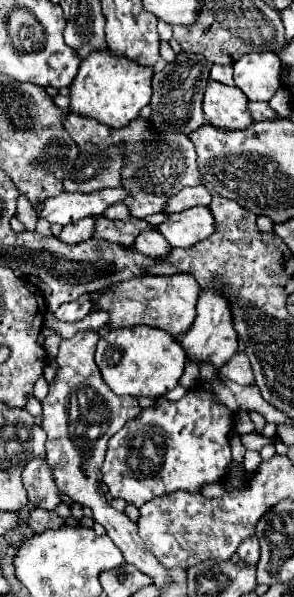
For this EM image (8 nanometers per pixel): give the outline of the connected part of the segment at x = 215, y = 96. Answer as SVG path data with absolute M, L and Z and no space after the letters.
M209 82L209 88L205 90L203 98L203 112L205 122L217 128L243 130L251 124L245 94L237 86Z

